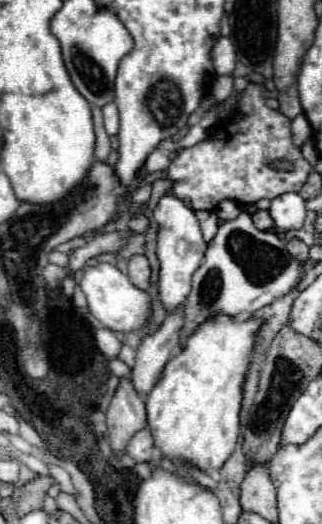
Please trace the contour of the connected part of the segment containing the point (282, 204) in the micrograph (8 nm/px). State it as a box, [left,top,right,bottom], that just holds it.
[269,193,305,231]

